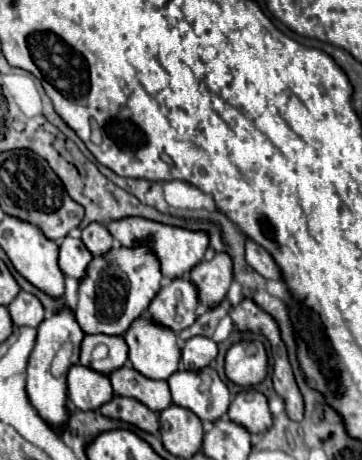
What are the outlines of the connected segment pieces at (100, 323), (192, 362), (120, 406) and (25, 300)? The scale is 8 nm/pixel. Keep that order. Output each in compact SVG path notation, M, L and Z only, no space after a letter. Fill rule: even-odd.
M146 246L112 248L104 256L96 256L88 266L88 276L80 282L78 304L74 308L76 322L84 334L108 334L122 336L132 320L140 318L156 292L160 290L160 264Z
M194 336L182 348L182 364L186 370L200 370L214 362L218 354L218 346L214 340L206 336Z
M114 396L108 404L104 404L100 408L100 412L106 418L128 422L128 424L144 430L144 432L150 432L150 434L158 434L158 428L160 428L158 426L158 414L134 398Z
M20 292L8 306L8 312L14 326L38 328L38 324L44 320L44 308L40 300L28 292Z

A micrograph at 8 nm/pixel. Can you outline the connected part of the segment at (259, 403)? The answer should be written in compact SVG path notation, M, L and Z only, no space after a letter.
M242 390L230 404L228 418L244 426L250 434L264 432L272 426L272 414L268 410L268 400L256 390Z

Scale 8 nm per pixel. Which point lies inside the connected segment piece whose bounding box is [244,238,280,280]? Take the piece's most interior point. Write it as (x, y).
(258, 258)

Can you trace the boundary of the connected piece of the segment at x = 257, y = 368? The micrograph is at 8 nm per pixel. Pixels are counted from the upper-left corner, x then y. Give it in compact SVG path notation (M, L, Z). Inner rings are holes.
M238 342L226 354L226 378L238 386L256 386L266 378L268 358L260 342Z

